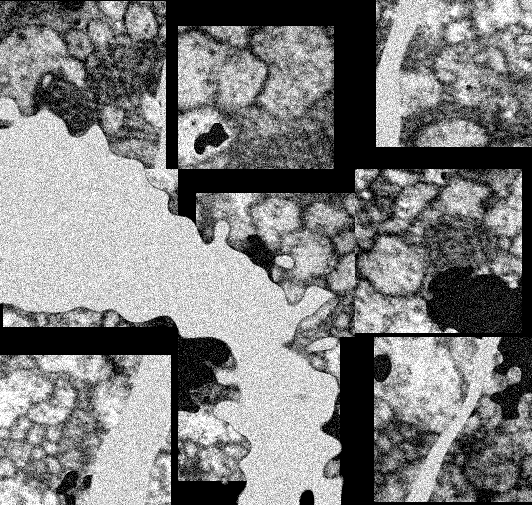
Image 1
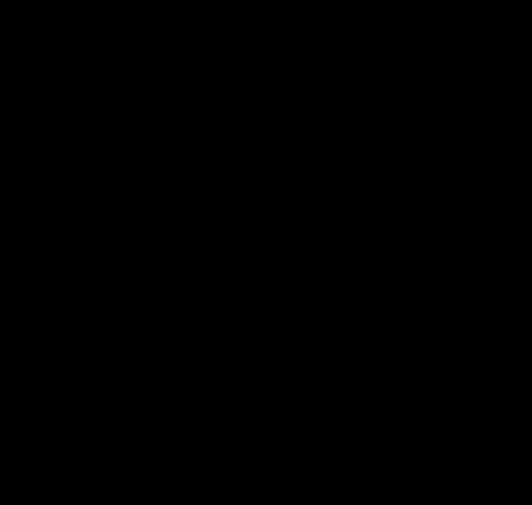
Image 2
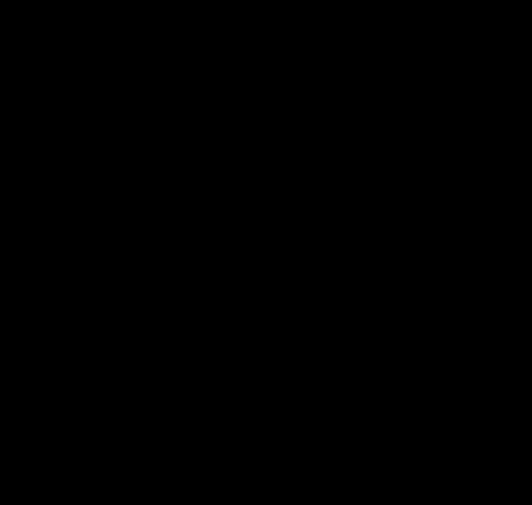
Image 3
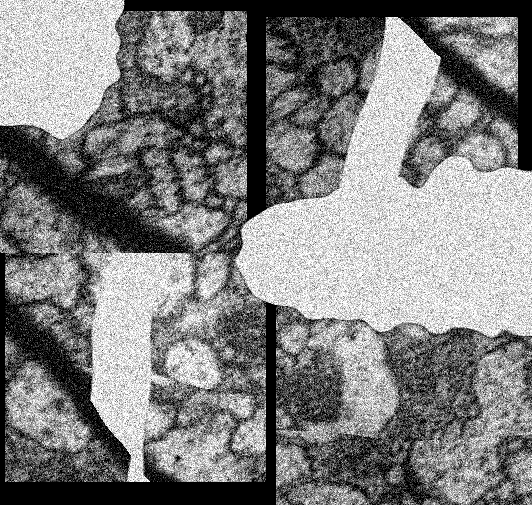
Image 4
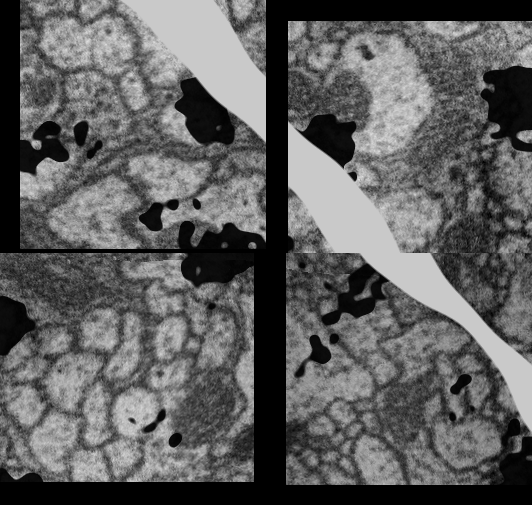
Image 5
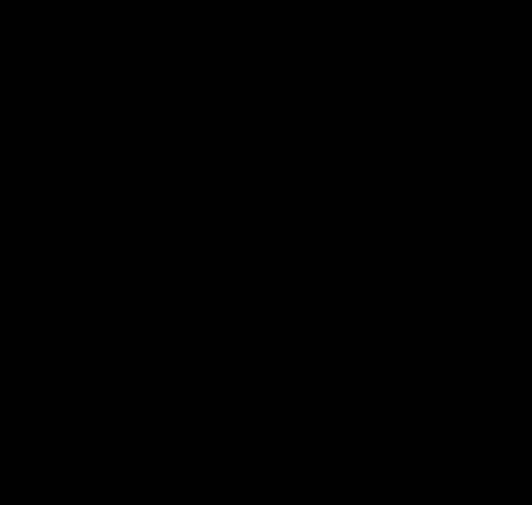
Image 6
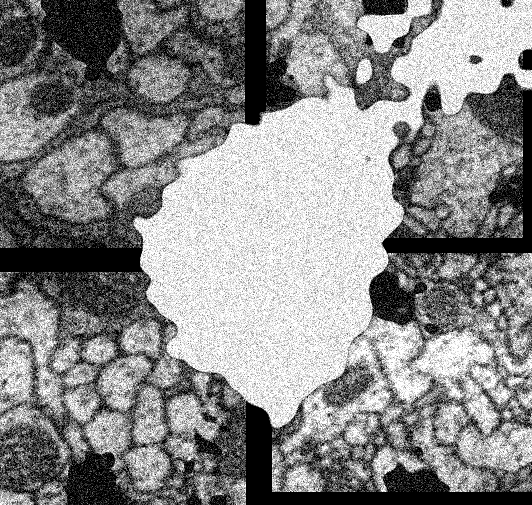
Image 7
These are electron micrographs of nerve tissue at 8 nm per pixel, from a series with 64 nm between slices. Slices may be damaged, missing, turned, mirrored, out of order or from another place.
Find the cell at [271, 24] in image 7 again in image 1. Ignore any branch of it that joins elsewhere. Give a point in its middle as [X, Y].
[78, 42]

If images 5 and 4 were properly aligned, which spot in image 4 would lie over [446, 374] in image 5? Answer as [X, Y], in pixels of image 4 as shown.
[161, 168]

